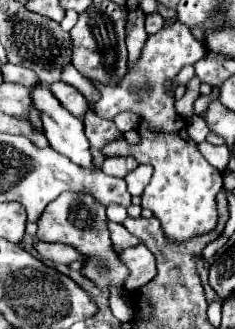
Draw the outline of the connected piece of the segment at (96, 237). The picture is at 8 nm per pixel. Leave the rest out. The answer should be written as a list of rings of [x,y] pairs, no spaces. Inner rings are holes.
[[[62,193],[58,199],[50,201],[44,213],[38,219],[38,239],[48,241],[48,243],[68,243],[78,247],[80,253],[88,255],[88,261],[82,265],[82,271],[90,279],[100,279],[94,281],[98,287],[110,287],[118,285],[124,287],[128,269],[118,261],[118,253],[110,251],[112,241],[108,237],[106,229],[106,211],[100,203],[96,203],[90,195],[80,195],[80,193]],[[102,279],[112,279],[112,281],[102,281]]]

